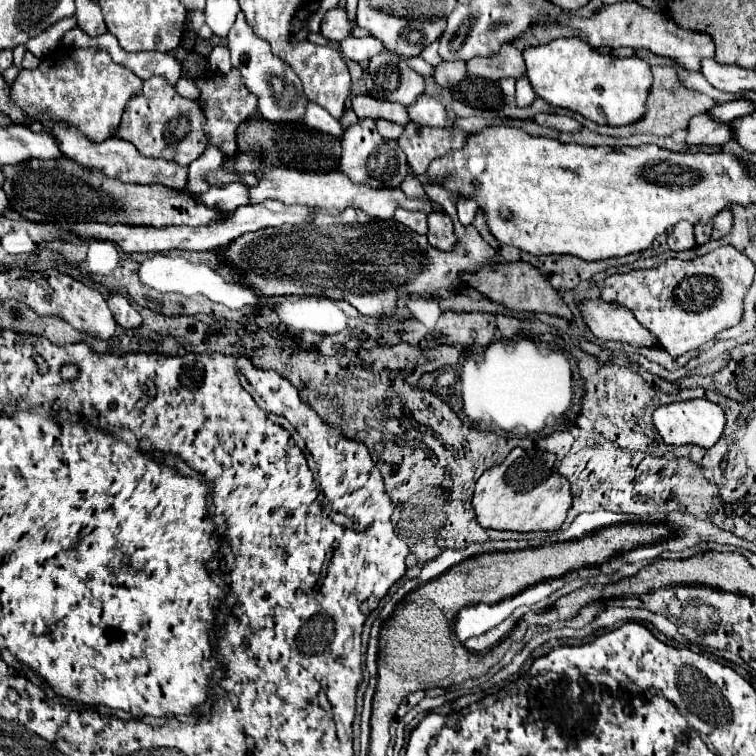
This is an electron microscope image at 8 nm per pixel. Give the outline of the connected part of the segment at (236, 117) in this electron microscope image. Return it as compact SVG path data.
M231 69L231 73L227 75L211 75L205 79L197 79L197 87L201 91L197 103L205 115L205 135L207 135L207 143L217 147L225 157L233 157L237 153L237 129L241 123L245 123L251 115L257 113L259 109L259 99L255 99L255 95L251 95L251 91L247 91L247 87L243 87L243 79L239 79L239 71Z

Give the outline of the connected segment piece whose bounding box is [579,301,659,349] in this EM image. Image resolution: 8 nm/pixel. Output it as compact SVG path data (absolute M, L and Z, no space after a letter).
M585 301L579 305L579 309L591 333L603 341L617 341L647 349L659 347L655 335L639 325L637 319L631 317L631 311L627 311L627 307L605 301Z

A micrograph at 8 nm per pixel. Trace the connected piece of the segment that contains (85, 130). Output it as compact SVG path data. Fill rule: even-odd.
M67 49L39 63L37 69L21 69L11 83L9 97L21 105L27 115L43 119L43 123L67 123L81 131L91 143L103 143L115 137L125 105L143 89L143 81L129 69L115 65L103 51L75 51Z

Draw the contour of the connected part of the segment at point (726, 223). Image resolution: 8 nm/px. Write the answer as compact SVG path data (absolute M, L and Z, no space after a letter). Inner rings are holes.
M729 209L715 215L715 219L713 219L713 239L725 237L731 231L731 225L733 225L733 215L731 215Z

